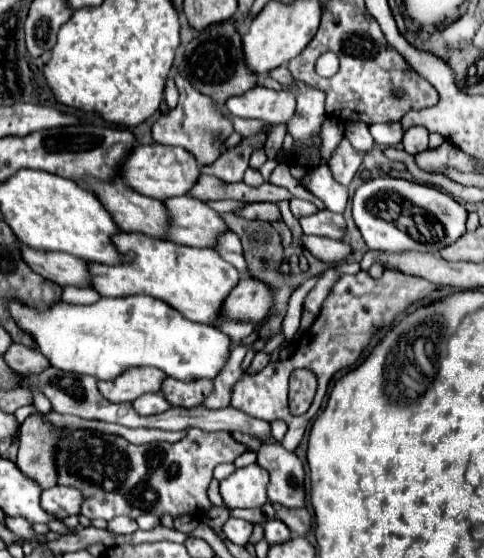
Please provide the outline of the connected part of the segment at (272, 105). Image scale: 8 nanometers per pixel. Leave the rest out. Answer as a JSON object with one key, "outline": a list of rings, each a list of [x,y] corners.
{"outline":[[[261,84],[227,100],[227,110],[239,118],[255,118],[269,124],[285,124],[295,116],[295,96],[287,90],[271,90]]]}

